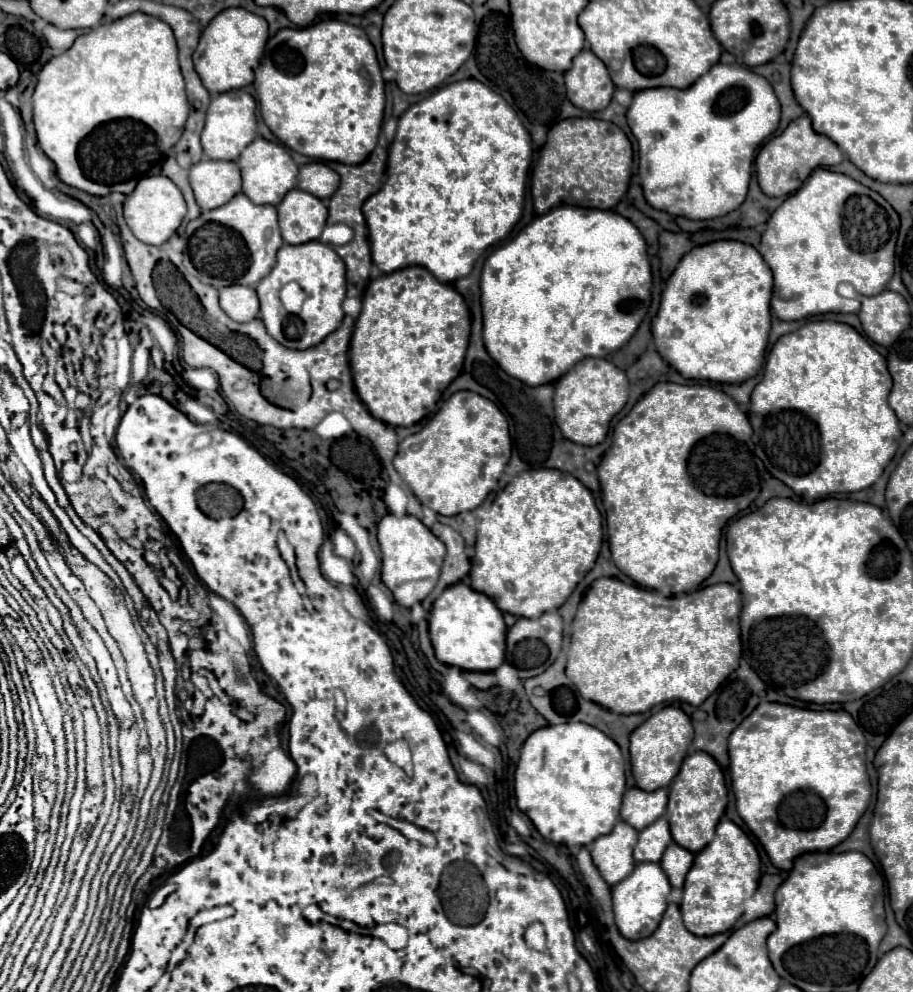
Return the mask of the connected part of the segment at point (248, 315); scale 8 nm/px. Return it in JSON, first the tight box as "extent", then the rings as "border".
{"extent":[219,285,259,323],"border":[[[231,285],[219,291],[221,309],[237,323],[253,321],[259,315],[259,299],[255,287]]]}

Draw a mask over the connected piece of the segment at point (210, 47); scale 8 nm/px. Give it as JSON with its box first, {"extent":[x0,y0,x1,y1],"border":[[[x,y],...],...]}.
{"extent":[195,7,269,93],"border":[[[231,7],[221,11],[203,31],[199,47],[195,49],[195,71],[201,77],[209,93],[223,93],[233,89],[243,89],[253,83],[255,67],[263,55],[265,43],[269,39],[267,21],[243,7]]]}

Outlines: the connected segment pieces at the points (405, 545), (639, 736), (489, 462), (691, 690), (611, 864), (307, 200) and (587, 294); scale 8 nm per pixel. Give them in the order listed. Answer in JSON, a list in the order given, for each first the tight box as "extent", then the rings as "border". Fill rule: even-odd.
[{"extent":[377,515,445,607],"border":[[[385,515],[377,525],[377,541],[383,553],[381,581],[389,587],[395,601],[401,607],[413,607],[415,603],[421,603],[437,585],[445,559],[445,545],[413,515]]]},{"extent":[631,707,693,791],"border":[[[663,707],[653,713],[645,723],[641,723],[631,733],[631,771],[637,781],[637,787],[643,791],[665,789],[671,785],[679,767],[687,755],[687,749],[693,741],[691,719],[679,707]]]},{"extent":[393,391,511,515],"border":[[[457,391],[419,433],[409,435],[399,445],[393,465],[423,505],[439,515],[457,515],[485,501],[509,457],[511,437],[503,413],[489,399],[473,391]]]},{"extent":[567,577,742,715],"border":[[[601,577],[591,583],[577,609],[572,625],[567,677],[575,683],[575,687],[579,687],[583,699],[621,715],[645,713],[667,701],[685,701],[699,707],[709,695],[722,687],[731,671],[739,667],[742,656],[739,611],[741,593],[729,583],[717,583],[677,597],[663,597],[657,591]]]},{"extent":[591,821,637,885],"border":[[[617,821],[611,833],[601,835],[591,843],[593,863],[609,885],[623,881],[633,871],[635,843],[637,843],[637,831],[625,821]]]},{"extent":[277,189,327,245],"border":[[[291,189],[277,205],[277,211],[281,237],[289,245],[319,239],[327,221],[327,207],[321,203],[321,199],[301,189]]]},{"extent":[481,205,651,387],"border":[[[559,205],[497,247],[481,273],[483,343],[507,375],[529,387],[555,383],[585,357],[607,357],[625,345],[651,305],[651,265],[637,227],[615,211]]]}]

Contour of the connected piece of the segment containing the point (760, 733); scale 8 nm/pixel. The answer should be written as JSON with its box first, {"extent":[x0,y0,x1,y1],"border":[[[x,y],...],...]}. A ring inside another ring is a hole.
{"extent":[731,701,873,871],"border":[[[767,701],[759,703],[731,733],[731,787],[737,813],[759,839],[777,869],[791,871],[795,857],[813,851],[829,851],[849,837],[873,793],[865,767],[865,747],[865,737],[847,711],[811,711]]]}

